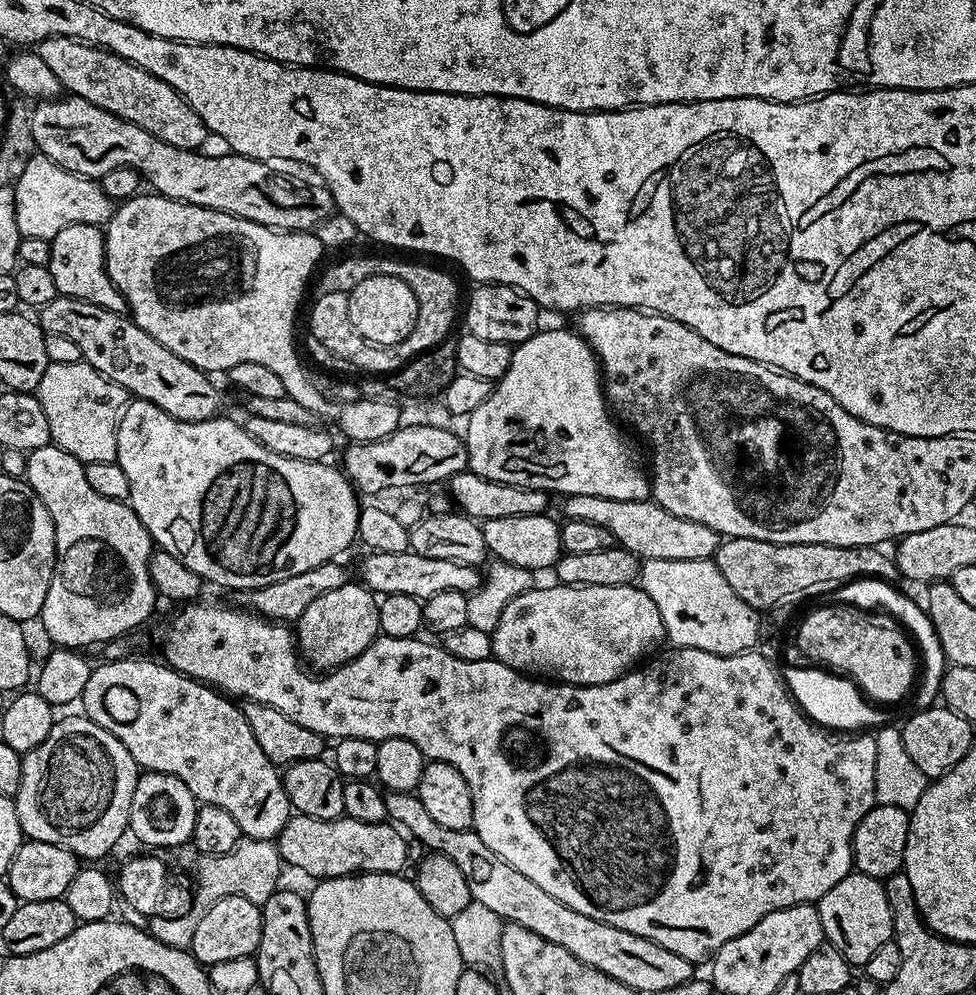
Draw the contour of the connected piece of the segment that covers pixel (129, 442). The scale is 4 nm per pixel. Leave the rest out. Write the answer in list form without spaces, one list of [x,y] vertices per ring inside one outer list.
[[[133,399],[131,403],[124,409],[124,413],[120,415],[120,425],[118,426],[118,454],[116,455],[116,463],[122,466],[122,470],[126,470],[126,482],[130,482],[130,494],[127,503],[131,504],[132,509],[138,514],[138,518],[142,522],[142,526],[146,526],[146,530],[152,535],[152,543],[161,552],[169,552],[177,556],[183,564],[190,566],[190,570],[194,570],[194,574],[200,576],[201,581],[217,584],[220,588],[240,588],[239,590],[247,590],[249,588],[261,588],[262,586],[270,586],[270,582],[282,582],[282,578],[294,578],[294,574],[306,574],[306,570],[314,570],[314,566],[322,566],[327,560],[336,560],[339,552],[344,552],[351,546],[352,540],[357,539],[356,531],[358,530],[358,518],[360,517],[361,501],[358,502],[358,493],[352,486],[352,481],[344,475],[339,467],[331,468],[331,463],[321,462],[319,460],[299,460],[298,458],[286,458],[282,454],[274,454],[274,450],[266,450],[266,446],[262,446],[262,442],[258,442],[254,437],[245,430],[243,423],[227,420],[224,414],[217,414],[211,420],[179,420],[170,414],[166,414],[166,410],[162,410],[158,406],[154,406],[154,402],[146,402],[145,400]]]

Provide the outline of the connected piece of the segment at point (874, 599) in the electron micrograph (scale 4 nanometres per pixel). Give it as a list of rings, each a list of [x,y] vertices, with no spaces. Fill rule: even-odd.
[[[863,577],[841,585],[836,589],[834,598],[837,598],[835,601],[841,605],[854,607],[864,612],[872,612],[874,608],[888,610],[901,621],[898,622],[913,636],[921,655],[926,656],[925,660],[923,656],[922,664],[923,667],[925,664],[927,674],[923,676],[916,694],[915,707],[917,709],[933,707],[939,697],[941,676],[946,667],[944,651],[941,648],[941,643],[938,642],[937,632],[933,628],[933,623],[930,622],[927,611],[921,605],[919,607],[910,597],[898,592],[894,587],[896,586],[889,581]]]

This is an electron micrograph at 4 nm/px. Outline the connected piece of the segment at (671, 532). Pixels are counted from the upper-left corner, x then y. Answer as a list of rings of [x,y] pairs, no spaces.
[[[574,494],[563,497],[564,516],[569,520],[582,518],[582,522],[595,522],[610,530],[613,541],[619,547],[633,552],[645,560],[665,560],[682,562],[683,560],[711,560],[721,542],[721,535],[702,522],[678,518],[661,504],[647,500],[619,500],[618,498],[598,498],[598,494]]]

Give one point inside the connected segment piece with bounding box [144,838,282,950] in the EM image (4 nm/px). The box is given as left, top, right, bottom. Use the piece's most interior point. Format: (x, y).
(252, 870)

